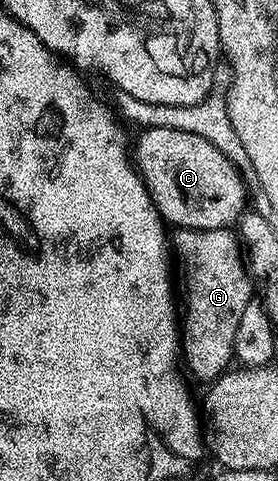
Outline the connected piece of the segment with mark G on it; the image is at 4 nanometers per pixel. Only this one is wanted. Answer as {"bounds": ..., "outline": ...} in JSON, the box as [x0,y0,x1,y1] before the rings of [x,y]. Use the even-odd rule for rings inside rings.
{"bounds":[172,228,256,384],"outline":[[[178,228],[172,234],[176,270],[182,273],[180,302],[184,309],[180,314],[180,354],[185,369],[190,369],[203,384],[217,378],[235,361],[233,342],[236,330],[243,319],[244,308],[256,294],[255,287],[254,290],[250,287],[252,278],[244,265],[239,239],[230,233],[229,229]]]}

